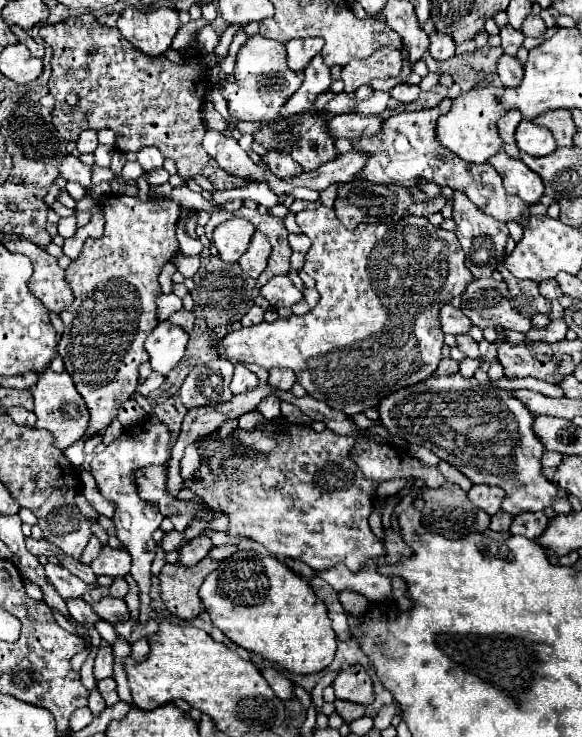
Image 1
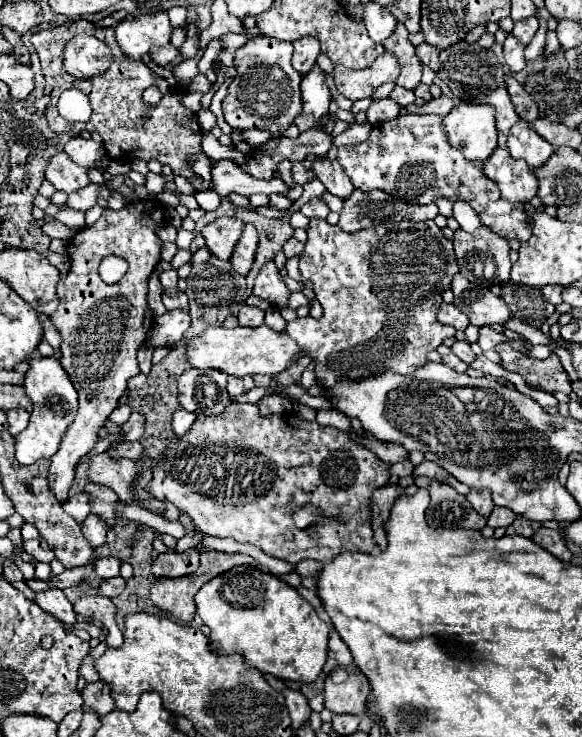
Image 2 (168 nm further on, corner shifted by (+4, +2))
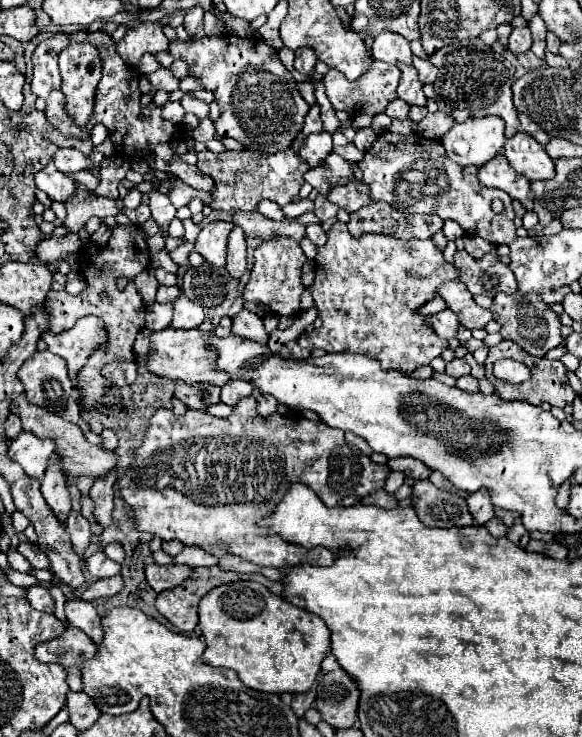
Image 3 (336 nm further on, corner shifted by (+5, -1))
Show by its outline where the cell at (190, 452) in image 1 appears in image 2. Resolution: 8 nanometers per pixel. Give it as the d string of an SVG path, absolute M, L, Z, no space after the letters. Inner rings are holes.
M182 406L172 414L172 428L174 428L174 432L178 434L178 436L182 436L182 434L186 434L188 430L190 430L190 426L194 424L194 420L196 420L196 414L192 414L192 412L188 412L188 410L184 410Z

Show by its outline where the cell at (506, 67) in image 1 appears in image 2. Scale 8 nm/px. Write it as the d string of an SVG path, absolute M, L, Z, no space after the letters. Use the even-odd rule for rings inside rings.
M506 76L506 84L508 84L508 94L510 94L510 98L512 98L512 104L514 104L516 112L518 112L518 116L520 116L522 120L526 120L528 124L532 124L532 122L538 118L538 108L536 108L536 104L534 104L532 96L530 96L530 94L524 90L524 86L522 86L518 80L514 80L512 76Z

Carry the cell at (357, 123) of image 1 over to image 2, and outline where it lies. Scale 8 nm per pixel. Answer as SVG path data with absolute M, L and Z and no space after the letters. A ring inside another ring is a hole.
M302 132L296 140L280 136L270 138L258 148L250 148L248 154L244 154L244 162L240 166L254 178L270 180L276 176L276 168L282 160L302 162L310 154L314 158L324 158L330 148L332 136L326 132Z

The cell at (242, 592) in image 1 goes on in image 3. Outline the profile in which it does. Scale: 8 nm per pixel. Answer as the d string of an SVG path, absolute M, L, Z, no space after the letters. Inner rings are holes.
M235 581L209 591L199 603L199 627L207 645L203 661L237 671L247 687L265 693L309 691L331 647L321 617L287 603L255 581Z

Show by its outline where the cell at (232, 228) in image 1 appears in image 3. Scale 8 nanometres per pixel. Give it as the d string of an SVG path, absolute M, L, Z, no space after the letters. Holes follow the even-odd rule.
M215 221L215 223L205 225L195 241L195 251L201 253L209 263L223 267L225 265L227 237L229 237L229 231L233 227L235 225L227 223L227 221Z

